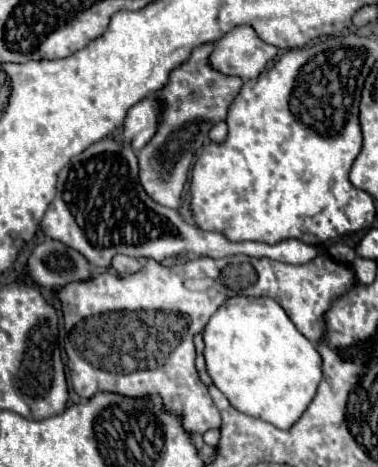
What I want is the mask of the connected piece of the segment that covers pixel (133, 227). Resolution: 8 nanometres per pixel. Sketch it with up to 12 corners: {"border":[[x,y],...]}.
{"border":[[103,139],[57,175],[41,231],[107,269],[115,253],[307,263],[313,245],[229,241],[155,203]]}

